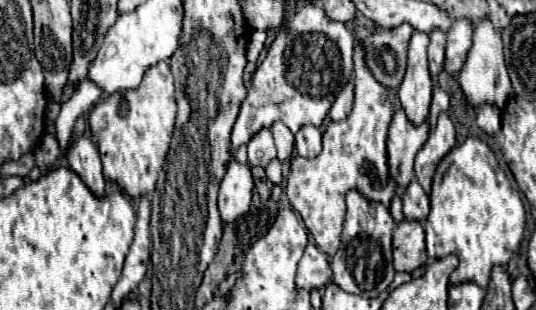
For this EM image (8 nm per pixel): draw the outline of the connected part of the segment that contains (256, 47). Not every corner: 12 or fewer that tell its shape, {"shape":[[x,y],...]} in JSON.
{"shape":[[254,30],[246,45],[248,62],[255,63],[267,34]]}

